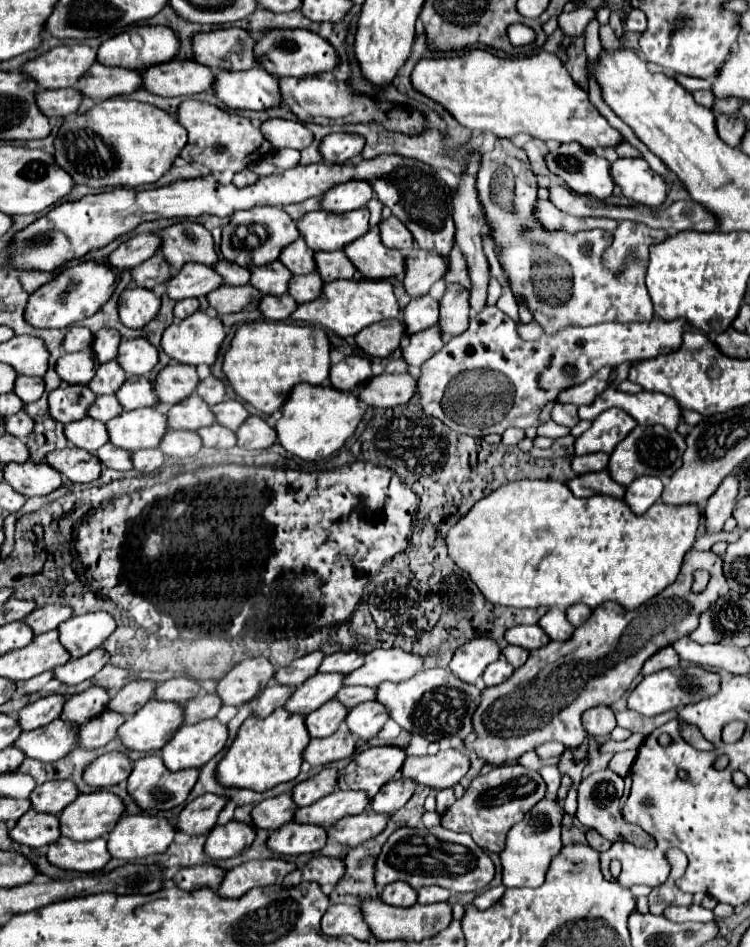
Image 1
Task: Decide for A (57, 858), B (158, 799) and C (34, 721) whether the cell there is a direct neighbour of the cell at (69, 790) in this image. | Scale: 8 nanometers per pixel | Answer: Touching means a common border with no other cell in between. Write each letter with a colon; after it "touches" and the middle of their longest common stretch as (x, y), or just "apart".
A: apart
B: apart
C: apart

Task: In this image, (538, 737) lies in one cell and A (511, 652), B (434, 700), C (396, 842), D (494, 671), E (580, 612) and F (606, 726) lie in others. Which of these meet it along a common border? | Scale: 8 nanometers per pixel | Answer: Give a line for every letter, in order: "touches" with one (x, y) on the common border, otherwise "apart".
A: touches (524, 663)
B: touches (472, 715)
C: apart
D: touches (502, 682)
E: touches (586, 620)
F: touches (586, 710)

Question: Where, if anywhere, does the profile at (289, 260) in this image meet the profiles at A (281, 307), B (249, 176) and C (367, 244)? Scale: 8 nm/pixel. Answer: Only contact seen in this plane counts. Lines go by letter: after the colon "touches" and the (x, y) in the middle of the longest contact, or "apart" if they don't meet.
A: apart
B: apart
C: apart

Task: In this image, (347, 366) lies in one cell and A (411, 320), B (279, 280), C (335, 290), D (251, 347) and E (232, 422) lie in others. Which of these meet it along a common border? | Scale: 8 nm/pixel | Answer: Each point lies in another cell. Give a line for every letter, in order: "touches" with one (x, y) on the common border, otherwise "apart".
A: apart
B: apart
C: apart
D: touches (328, 372)
E: apart

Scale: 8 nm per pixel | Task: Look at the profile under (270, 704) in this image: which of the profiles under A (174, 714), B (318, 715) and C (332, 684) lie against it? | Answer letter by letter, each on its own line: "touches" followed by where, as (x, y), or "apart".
A: apart
B: apart
C: touches (288, 697)

